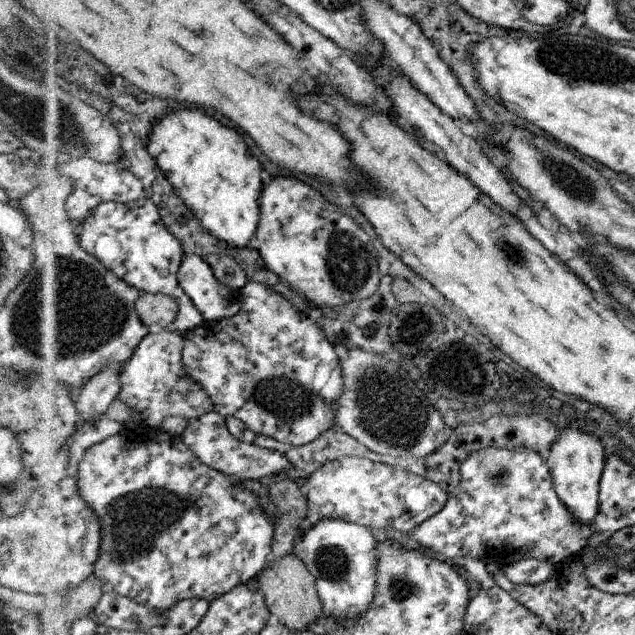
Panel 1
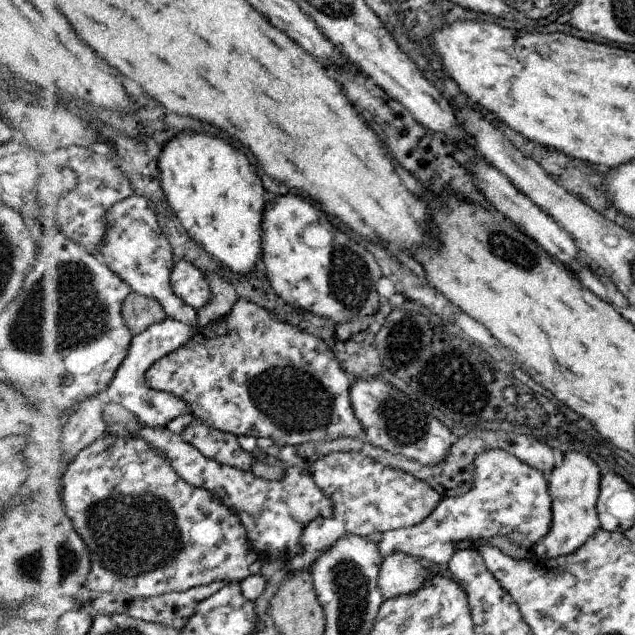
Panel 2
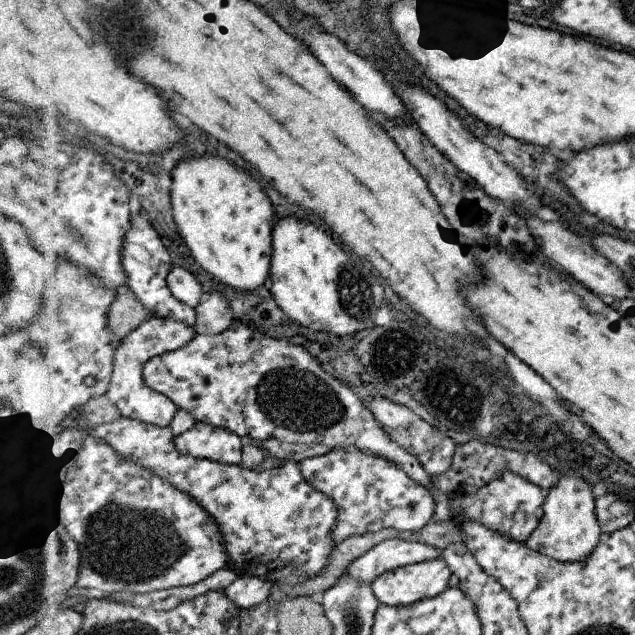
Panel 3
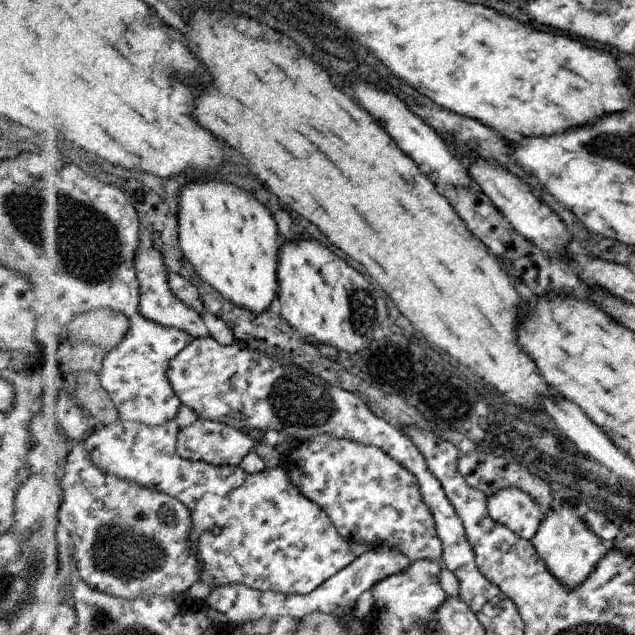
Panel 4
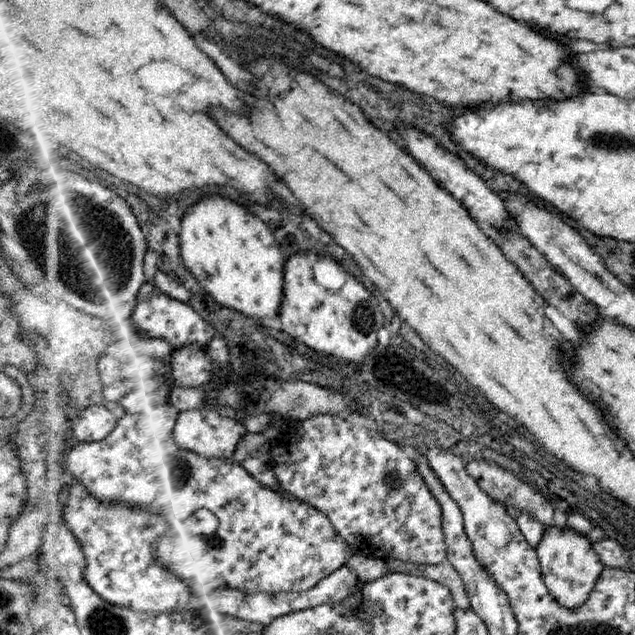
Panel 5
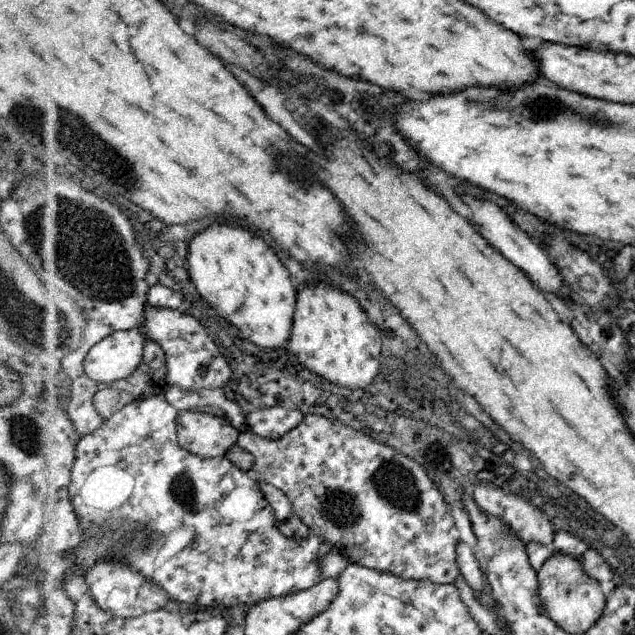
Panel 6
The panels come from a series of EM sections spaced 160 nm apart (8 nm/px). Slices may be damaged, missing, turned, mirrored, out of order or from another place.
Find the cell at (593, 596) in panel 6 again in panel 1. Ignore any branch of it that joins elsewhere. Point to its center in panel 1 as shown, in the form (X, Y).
(577, 459)

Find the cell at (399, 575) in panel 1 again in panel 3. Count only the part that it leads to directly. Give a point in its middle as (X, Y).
(453, 618)

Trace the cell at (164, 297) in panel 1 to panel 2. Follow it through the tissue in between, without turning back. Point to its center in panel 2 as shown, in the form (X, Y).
(141, 311)

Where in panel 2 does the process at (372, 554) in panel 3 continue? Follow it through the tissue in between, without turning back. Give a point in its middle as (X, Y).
(511, 498)

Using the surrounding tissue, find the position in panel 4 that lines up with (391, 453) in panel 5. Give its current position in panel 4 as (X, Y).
(393, 458)

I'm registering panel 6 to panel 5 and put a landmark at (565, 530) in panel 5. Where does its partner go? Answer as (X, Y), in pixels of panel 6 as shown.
(567, 535)

